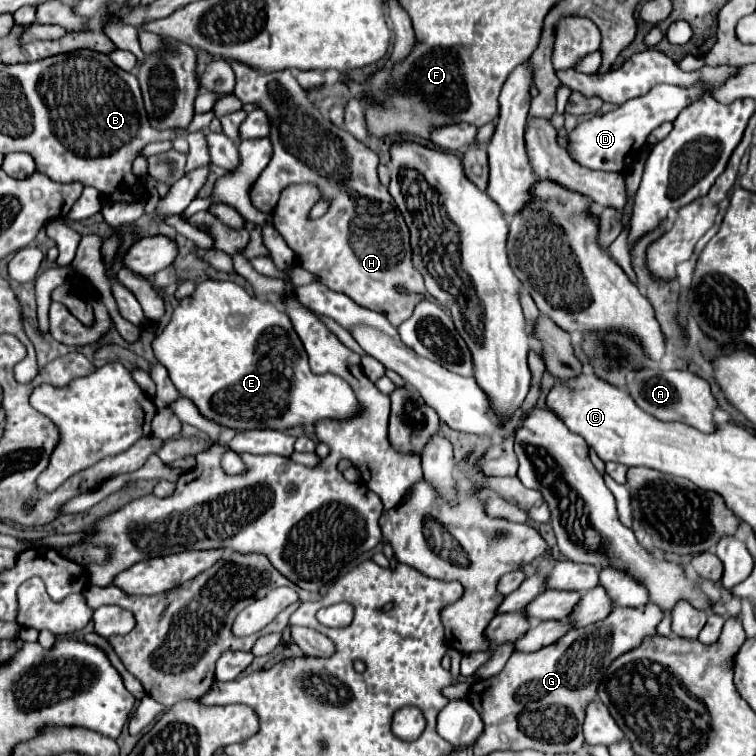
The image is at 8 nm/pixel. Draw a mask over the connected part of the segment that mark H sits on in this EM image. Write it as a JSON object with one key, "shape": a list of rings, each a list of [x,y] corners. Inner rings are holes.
{"shape":[[[213,59],[207,65],[205,73],[201,75],[201,87],[209,93],[221,93],[221,95],[235,93],[243,103],[253,103],[255,107],[267,113],[271,123],[269,135],[275,137],[275,149],[273,149],[273,159],[259,175],[257,183],[251,187],[251,203],[255,209],[263,213],[273,213],[277,207],[277,211],[273,213],[273,225],[281,233],[281,237],[289,237],[289,247],[299,259],[299,265],[305,271],[313,273],[317,277],[317,283],[329,287],[331,291],[345,293],[349,299],[353,299],[357,305],[365,309],[385,315],[393,327],[409,319],[415,305],[425,297],[425,285],[423,285],[421,273],[413,267],[413,261],[411,261],[409,229],[393,197],[377,177],[377,159],[369,161],[369,147],[357,141],[349,131],[343,131],[341,127],[333,125],[321,113],[321,109],[307,97],[305,89],[295,81],[289,69],[263,75],[261,71],[253,71],[251,67],[245,67],[239,63],[229,65],[225,59]],[[295,183],[313,183],[321,193],[315,191],[313,185],[289,187]],[[319,199],[329,199],[329,211],[323,217],[311,221],[307,213]]]}

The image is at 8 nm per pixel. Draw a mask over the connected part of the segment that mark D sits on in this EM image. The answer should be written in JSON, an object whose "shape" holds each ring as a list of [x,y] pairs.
{"shape":[[[655,85],[649,93],[629,99],[609,113],[593,115],[591,119],[579,123],[571,133],[567,133],[567,153],[573,157],[575,163],[583,167],[627,173],[639,151],[645,147],[649,133],[661,123],[673,121],[685,107],[685,103],[689,103],[689,99],[697,95],[697,91],[699,87],[693,87],[693,91],[681,91],[675,85]]]}

